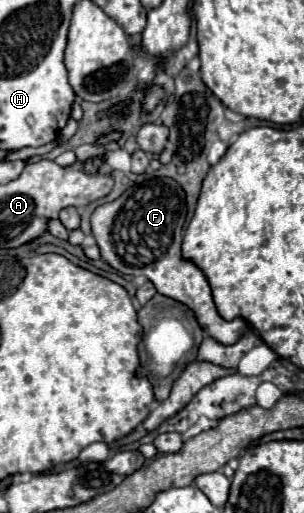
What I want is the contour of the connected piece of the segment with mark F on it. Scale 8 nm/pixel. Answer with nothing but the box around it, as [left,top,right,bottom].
[91,179,247,345]

